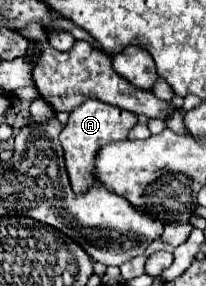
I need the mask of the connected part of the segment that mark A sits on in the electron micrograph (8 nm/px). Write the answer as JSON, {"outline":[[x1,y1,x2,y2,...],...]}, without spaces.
{"outline":[[88,98,84,104,76,106,70,112,70,118,60,132,60,142,64,148,64,160,66,160,66,170,70,176,70,184,74,192,82,192,88,186,94,184,94,156,102,144,114,142,114,140,126,140,128,130,138,122,136,114,126,112,122,108,98,102,94,98]]}

